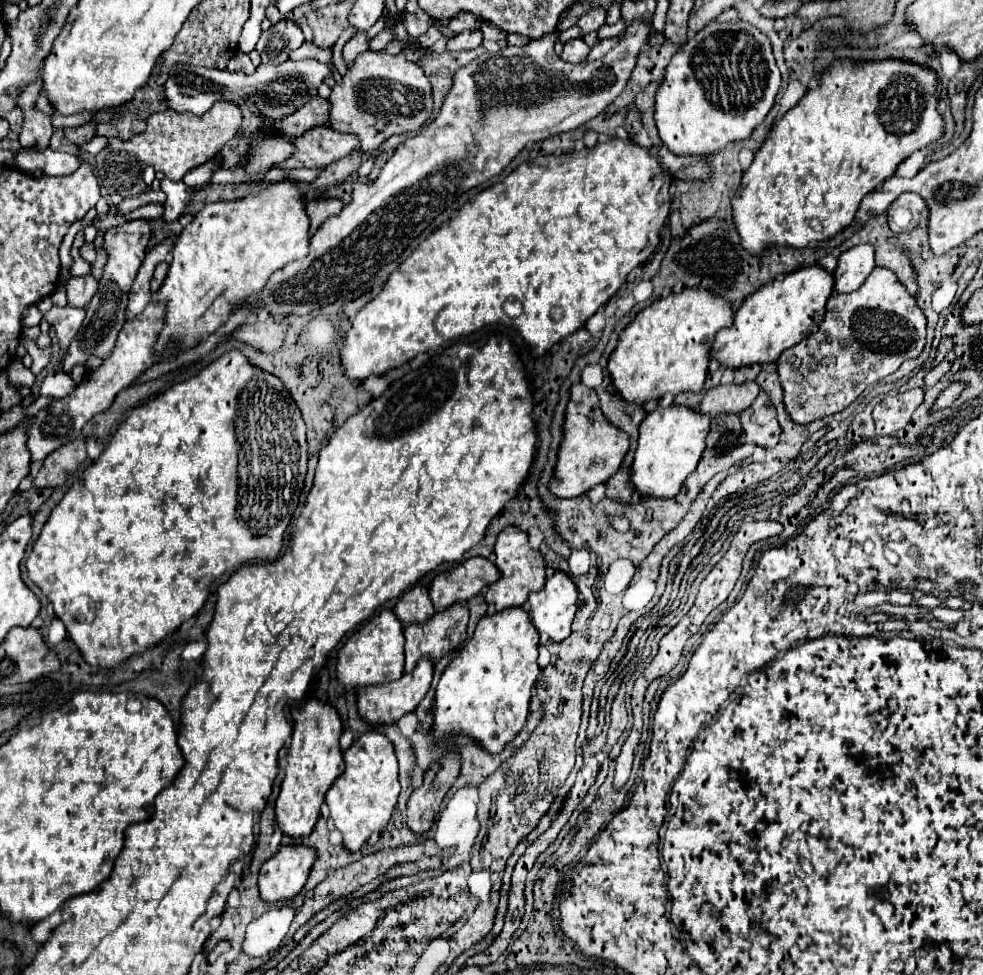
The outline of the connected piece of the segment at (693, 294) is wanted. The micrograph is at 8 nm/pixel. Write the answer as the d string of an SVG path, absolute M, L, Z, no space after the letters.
M684 288L678 294L670 294L666 298L654 300L650 306L642 308L636 314L636 318L620 332L618 346L610 354L608 372L612 376L612 382L618 394L628 402L644 404L644 402L662 398L666 392L678 394L678 392L702 390L702 384L708 376L708 360L710 360L710 348L712 348L714 336L722 328L730 328L732 322L734 322L732 302L724 300L722 296L714 296L710 290Z

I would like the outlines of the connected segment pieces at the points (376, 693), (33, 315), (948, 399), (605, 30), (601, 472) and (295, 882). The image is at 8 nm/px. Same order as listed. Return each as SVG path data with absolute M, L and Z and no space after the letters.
M420 658L418 664L410 674L404 674L402 678L394 682L386 682L382 686L362 686L358 690L358 712L364 720L370 724L390 724L400 720L406 712L412 712L422 698L426 696L430 684L432 684L432 674L434 674L434 664L430 658Z
M28 306L22 312L22 326L36 326L36 324L40 324L40 320L42 320L42 314L36 306Z
M960 382L950 384L950 388L946 388L946 390L938 396L938 400L936 400L936 404L934 404L934 410L942 410L942 408L950 406L950 404L958 398L958 394L962 392L962 386L964 386L964 384L960 384Z
M620 18L616 24L604 24L600 30L598 30L598 36L604 38L604 36L618 36L622 30L624 30L624 20Z
M574 384L570 388L570 402L566 408L564 442L560 444L558 464L550 490L560 498L586 494L590 488L594 488L600 482L606 482L610 476L618 472L628 450L630 450L630 436L624 430L610 424L608 418L604 418L598 394L584 384Z
M306 844L280 846L280 850L264 862L258 874L260 896L266 902L288 900L298 894L308 880L310 868L318 858L316 848Z

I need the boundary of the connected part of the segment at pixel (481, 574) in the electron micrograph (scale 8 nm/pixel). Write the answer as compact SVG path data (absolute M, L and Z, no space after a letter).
M470 558L436 574L430 586L430 598L440 612L456 602L468 602L498 578L500 570L494 562L488 558Z

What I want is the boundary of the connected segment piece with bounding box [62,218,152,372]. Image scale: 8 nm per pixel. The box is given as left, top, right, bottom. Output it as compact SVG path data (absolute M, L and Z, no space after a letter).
M146 218L142 220L134 220L128 222L124 226L118 228L110 228L104 234L104 250L108 254L108 262L102 270L102 278L98 280L98 292L94 294L92 302L86 306L86 318L78 330L78 334L74 336L66 356L64 356L64 364L62 368L66 372L70 372L76 364L86 364L86 360L90 356L98 356L98 358L106 358L110 354L110 350L114 348L116 336L124 324L124 310L126 310L126 302L128 302L128 292L130 286L146 258L146 248L148 248L148 240L150 240L150 222Z

